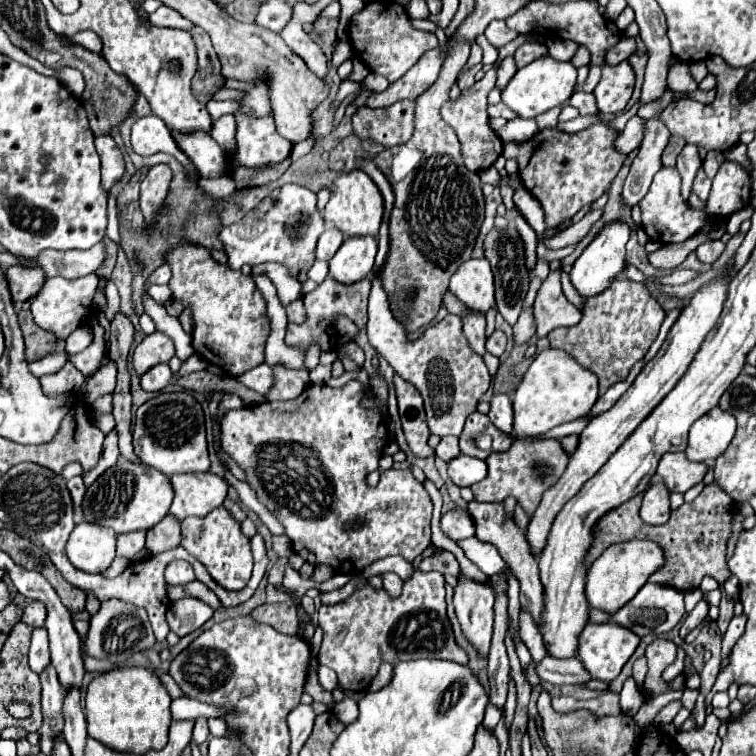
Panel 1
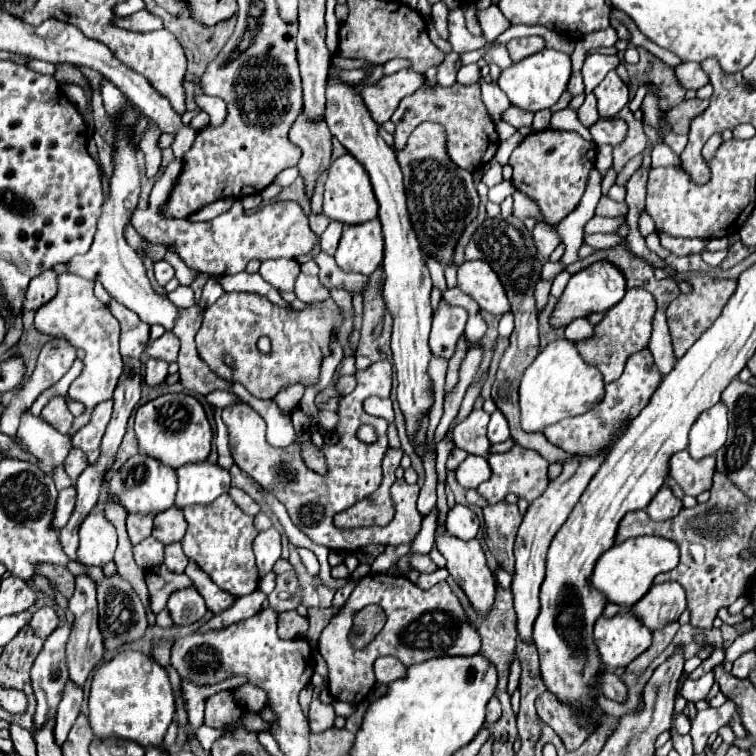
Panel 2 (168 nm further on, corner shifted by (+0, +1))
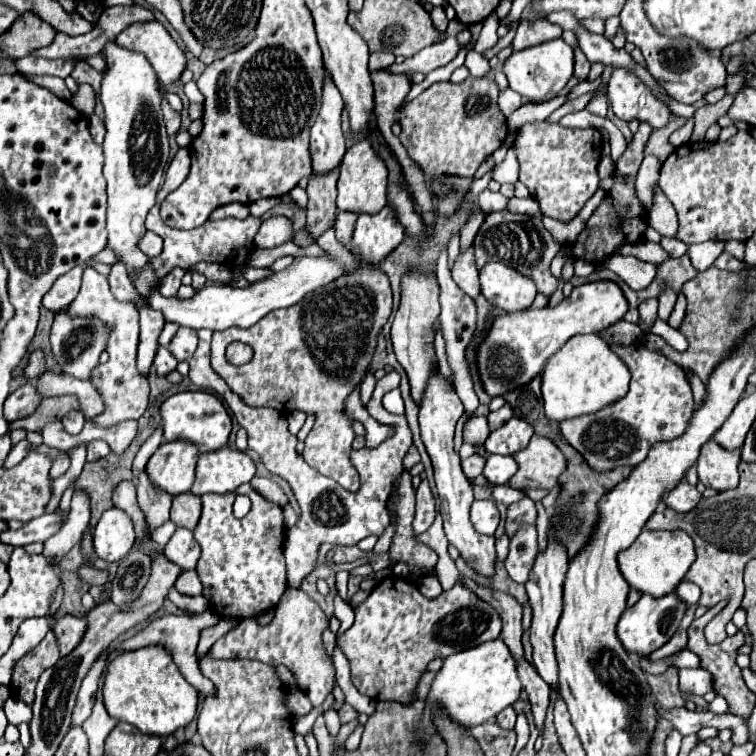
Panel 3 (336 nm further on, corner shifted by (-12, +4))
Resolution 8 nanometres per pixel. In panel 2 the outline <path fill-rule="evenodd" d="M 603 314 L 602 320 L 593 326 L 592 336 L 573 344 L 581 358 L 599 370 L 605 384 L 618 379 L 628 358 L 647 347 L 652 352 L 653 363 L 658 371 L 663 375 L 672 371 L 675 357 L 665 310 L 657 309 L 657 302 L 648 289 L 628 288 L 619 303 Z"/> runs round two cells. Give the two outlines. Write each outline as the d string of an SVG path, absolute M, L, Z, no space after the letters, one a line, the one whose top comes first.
M645 287L628 288L619 303L604 312L604 317L593 326L594 333L586 340L573 342L581 358L594 366L603 377L603 382L614 382L624 371L626 361L635 352L647 348L652 337L652 321L657 311L657 302Z
M657 309L652 325L652 337L648 348L652 352L653 363L663 375L669 374L675 363L675 357L665 310Z

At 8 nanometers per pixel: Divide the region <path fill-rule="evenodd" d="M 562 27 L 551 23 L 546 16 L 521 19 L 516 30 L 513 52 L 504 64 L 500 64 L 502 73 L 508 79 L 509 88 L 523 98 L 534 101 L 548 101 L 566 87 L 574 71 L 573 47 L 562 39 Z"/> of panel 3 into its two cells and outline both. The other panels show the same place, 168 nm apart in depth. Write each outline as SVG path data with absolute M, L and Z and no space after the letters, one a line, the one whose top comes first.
M546 16L521 19L511 45L513 51L520 51L521 49L527 49L527 47L557 39L557 37L561 37L562 33L562 27L548 21Z
M562 37L513 52L500 68L508 79L509 88L523 98L544 102L552 100L573 76L573 47L567 45Z

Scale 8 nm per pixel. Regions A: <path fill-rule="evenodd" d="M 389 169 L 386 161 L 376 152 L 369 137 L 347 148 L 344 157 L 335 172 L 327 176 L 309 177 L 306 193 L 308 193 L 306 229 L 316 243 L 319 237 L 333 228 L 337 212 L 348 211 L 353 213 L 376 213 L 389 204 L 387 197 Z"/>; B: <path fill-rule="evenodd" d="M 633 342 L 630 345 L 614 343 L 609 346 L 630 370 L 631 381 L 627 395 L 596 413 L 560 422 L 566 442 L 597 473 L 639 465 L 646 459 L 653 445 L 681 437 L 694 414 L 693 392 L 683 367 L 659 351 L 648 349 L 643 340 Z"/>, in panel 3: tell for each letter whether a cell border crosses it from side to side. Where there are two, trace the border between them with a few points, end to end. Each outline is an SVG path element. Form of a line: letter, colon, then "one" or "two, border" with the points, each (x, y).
A: two, border (338, 167), (335, 205), (339, 210)
B: one

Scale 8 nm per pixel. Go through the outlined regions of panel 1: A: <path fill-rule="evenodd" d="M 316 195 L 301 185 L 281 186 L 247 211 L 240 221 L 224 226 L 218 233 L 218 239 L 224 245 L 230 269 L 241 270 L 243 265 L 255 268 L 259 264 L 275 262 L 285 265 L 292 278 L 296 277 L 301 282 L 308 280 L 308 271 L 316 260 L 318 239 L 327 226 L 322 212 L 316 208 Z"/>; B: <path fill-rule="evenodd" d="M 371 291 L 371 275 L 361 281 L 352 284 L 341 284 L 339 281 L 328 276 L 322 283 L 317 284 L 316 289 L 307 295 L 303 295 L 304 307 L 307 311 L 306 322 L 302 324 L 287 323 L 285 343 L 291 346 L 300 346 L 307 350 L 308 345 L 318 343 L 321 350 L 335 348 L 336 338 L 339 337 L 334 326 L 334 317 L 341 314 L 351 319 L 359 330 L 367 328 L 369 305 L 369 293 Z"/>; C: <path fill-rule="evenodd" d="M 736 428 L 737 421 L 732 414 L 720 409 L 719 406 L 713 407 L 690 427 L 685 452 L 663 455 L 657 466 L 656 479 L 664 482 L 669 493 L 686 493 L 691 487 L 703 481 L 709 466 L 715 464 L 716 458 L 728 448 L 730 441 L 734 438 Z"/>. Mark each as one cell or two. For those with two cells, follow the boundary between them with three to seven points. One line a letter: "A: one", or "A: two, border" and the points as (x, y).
A: one
B: one
C: two, border (685, 452), (689, 460), (703, 461), (710, 465)

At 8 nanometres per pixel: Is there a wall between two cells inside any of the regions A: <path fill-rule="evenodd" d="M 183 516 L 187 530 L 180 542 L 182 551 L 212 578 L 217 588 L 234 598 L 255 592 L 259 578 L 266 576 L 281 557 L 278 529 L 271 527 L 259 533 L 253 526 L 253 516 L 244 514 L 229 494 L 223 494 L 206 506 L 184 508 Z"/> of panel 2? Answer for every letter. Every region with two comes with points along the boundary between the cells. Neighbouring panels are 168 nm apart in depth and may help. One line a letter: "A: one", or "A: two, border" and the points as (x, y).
A: two, border (258, 532), (252, 542), (252, 552), (255, 557), (256, 571), (259, 577)

